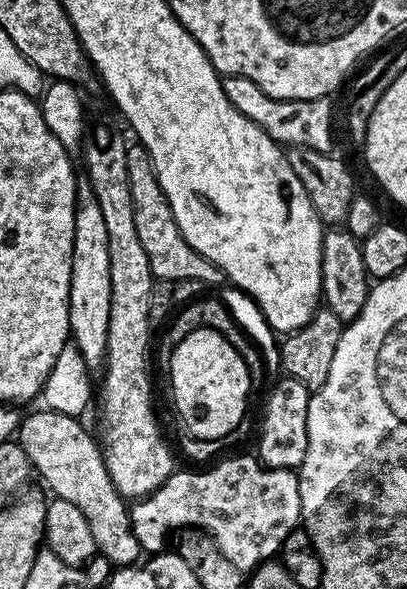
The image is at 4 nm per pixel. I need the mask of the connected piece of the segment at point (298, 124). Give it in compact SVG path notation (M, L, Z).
M222 76L222 89L224 94L228 94L228 102L232 102L232 106L236 106L240 114L244 114L244 118L260 126L264 134L274 139L275 144L290 148L311 148L321 152L331 151L330 143L334 140L334 108L327 97L277 100L264 94L264 90L260 90L260 86L252 82L252 78L243 76Z

